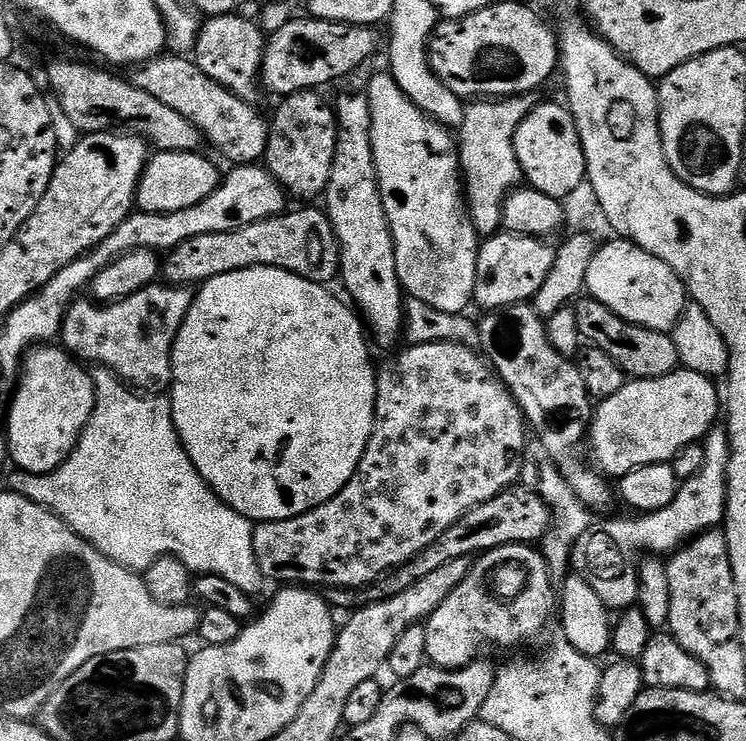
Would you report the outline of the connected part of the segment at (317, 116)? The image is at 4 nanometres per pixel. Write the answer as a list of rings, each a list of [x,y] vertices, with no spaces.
[[[319,91],[296,92],[292,96],[283,97],[276,108],[276,113],[270,116],[268,126],[268,145],[264,151],[263,167],[279,182],[289,197],[297,196],[300,202],[312,202],[323,197],[328,191],[330,182],[330,166],[336,153],[336,113],[331,103],[320,97]]]

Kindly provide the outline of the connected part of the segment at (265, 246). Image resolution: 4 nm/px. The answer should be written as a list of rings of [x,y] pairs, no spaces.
[[[304,206],[301,212],[291,212],[291,210],[285,211],[279,216],[270,218],[269,220],[263,220],[262,222],[254,222],[250,226],[246,226],[242,230],[234,230],[233,232],[227,232],[226,234],[202,234],[198,238],[190,238],[190,242],[182,242],[182,246],[173,248],[171,252],[167,253],[162,260],[162,276],[167,283],[173,286],[199,286],[204,281],[214,278],[215,276],[221,276],[222,274],[230,274],[234,270],[242,270],[243,268],[281,268],[287,272],[293,272],[298,274],[302,278],[306,278],[310,282],[315,284],[322,284],[325,286],[331,285],[331,280],[337,279],[340,270],[340,248],[336,245],[336,235],[332,233],[332,223],[328,220],[327,211],[321,210],[320,212],[316,206]]]

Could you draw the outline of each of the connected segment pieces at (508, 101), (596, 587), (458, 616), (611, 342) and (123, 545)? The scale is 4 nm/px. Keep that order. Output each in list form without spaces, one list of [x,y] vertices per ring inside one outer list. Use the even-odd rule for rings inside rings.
[[[525,94],[522,96],[505,96],[503,98],[480,98],[475,102],[469,103],[464,110],[464,117],[462,118],[462,126],[458,130],[458,151],[460,153],[460,170],[462,173],[462,188],[466,193],[466,207],[468,209],[468,216],[472,219],[472,225],[476,231],[477,237],[487,238],[489,236],[497,235],[502,228],[503,207],[504,201],[507,200],[511,192],[515,192],[517,188],[521,187],[522,177],[520,175],[520,167],[516,161],[516,156],[512,153],[512,139],[518,130],[518,126],[522,122],[522,118],[526,118],[526,114],[530,114],[532,109],[538,103],[537,97],[532,94]]]
[[[717,426],[708,431],[702,441],[704,461],[694,474],[694,478],[683,481],[676,489],[676,497],[670,506],[657,512],[636,514],[633,520],[608,520],[605,524],[597,523],[576,540],[572,551],[571,571],[586,582],[590,582],[594,594],[602,598],[602,602],[610,610],[627,610],[636,604],[636,574],[638,561],[645,554],[671,554],[677,548],[683,548],[694,536],[700,535],[705,530],[712,530],[724,519],[724,505],[728,502],[728,429]]]
[[[530,544],[498,546],[475,557],[468,576],[450,590],[450,598],[430,614],[423,625],[426,634],[425,657],[429,665],[437,668],[464,668],[481,659],[483,648],[512,648],[540,632],[540,615],[544,612],[544,599],[554,592],[554,581],[548,573],[544,553]],[[504,564],[520,567],[525,572],[526,589],[511,602],[501,602],[490,594],[485,583],[496,569]]]
[[[591,298],[577,299],[574,307],[578,314],[581,341],[587,342],[598,350],[606,350],[606,354],[610,354],[610,358],[614,358],[614,362],[618,362],[618,366],[622,366],[622,370],[629,377],[638,380],[662,378],[681,367],[678,350],[669,333],[646,330],[642,326],[626,322],[618,318],[618,314],[606,310],[602,302]]]
[[[100,370],[97,373],[94,376],[95,389],[97,391],[96,405],[93,407],[93,414],[88,419],[88,424],[84,427],[84,432],[80,435],[79,440],[76,441],[72,452],[69,453],[67,459],[59,468],[54,469],[48,475],[17,475],[18,478],[16,484],[14,484],[15,491],[39,504],[41,508],[55,512],[76,535],[83,540],[87,540],[107,560],[112,560],[113,563],[120,564],[124,568],[143,570],[150,567],[154,561],[161,560],[164,556],[172,556],[175,560],[180,560],[181,563],[186,565],[191,573],[224,578],[231,585],[238,586],[239,589],[242,589],[248,595],[258,596],[263,586],[266,586],[266,581],[258,570],[256,559],[253,556],[253,521],[239,515],[233,508],[229,508],[227,504],[222,503],[212,493],[212,489],[207,484],[196,482],[196,485],[191,488],[192,480],[195,481],[197,479],[196,469],[189,464],[188,457],[185,456],[184,450],[180,446],[180,441],[172,427],[171,403],[164,398],[149,398],[147,395],[137,394],[128,386],[121,387],[121,392],[112,392],[115,390],[116,384],[118,385],[117,377],[107,370]]]

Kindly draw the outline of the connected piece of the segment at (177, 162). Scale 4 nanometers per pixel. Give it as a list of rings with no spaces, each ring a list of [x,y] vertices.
[[[157,151],[144,165],[140,184],[136,187],[135,207],[141,212],[173,212],[195,206],[220,185],[221,169],[216,169],[206,157],[194,152]]]

